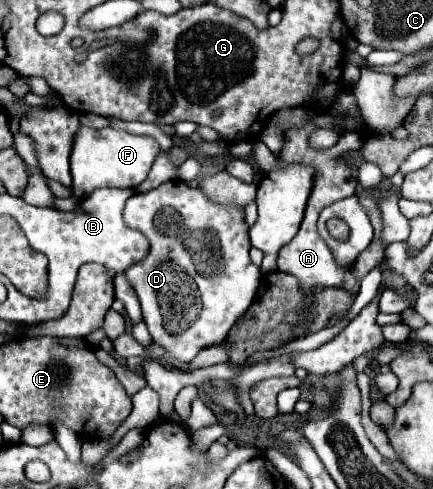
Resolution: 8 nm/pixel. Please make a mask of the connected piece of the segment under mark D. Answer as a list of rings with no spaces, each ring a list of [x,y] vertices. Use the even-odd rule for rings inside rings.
[[[170,180],[150,192],[134,194],[126,202],[124,224],[128,228],[140,230],[150,240],[148,258],[128,268],[126,278],[138,294],[144,322],[156,344],[160,344],[174,360],[190,362],[202,348],[222,342],[234,322],[252,304],[262,278],[260,268],[252,264],[248,254],[252,246],[248,238],[250,228],[244,222],[244,208],[236,208],[236,204],[216,204],[198,186],[190,186],[182,180]],[[196,232],[202,232],[204,254],[198,254],[200,248],[196,248]]]

